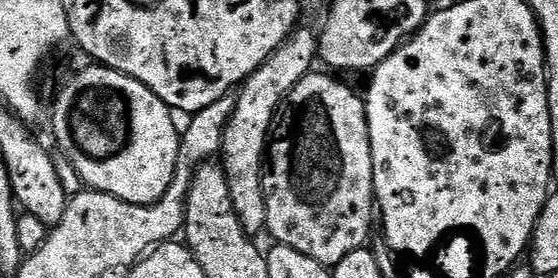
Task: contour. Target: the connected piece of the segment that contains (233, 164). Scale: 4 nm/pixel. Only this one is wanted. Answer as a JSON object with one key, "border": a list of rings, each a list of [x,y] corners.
{"border":[[[297,28],[292,36],[284,40],[284,46],[258,71],[251,73],[242,88],[235,94],[236,106],[234,115],[224,132],[222,150],[222,168],[226,175],[226,183],[230,189],[230,199],[234,203],[234,211],[249,235],[264,233],[266,229],[266,203],[264,202],[264,183],[262,174],[266,160],[266,150],[272,131],[272,122],[277,120],[280,104],[288,97],[288,93],[299,81],[313,72],[318,61],[318,37],[315,32]]]}

